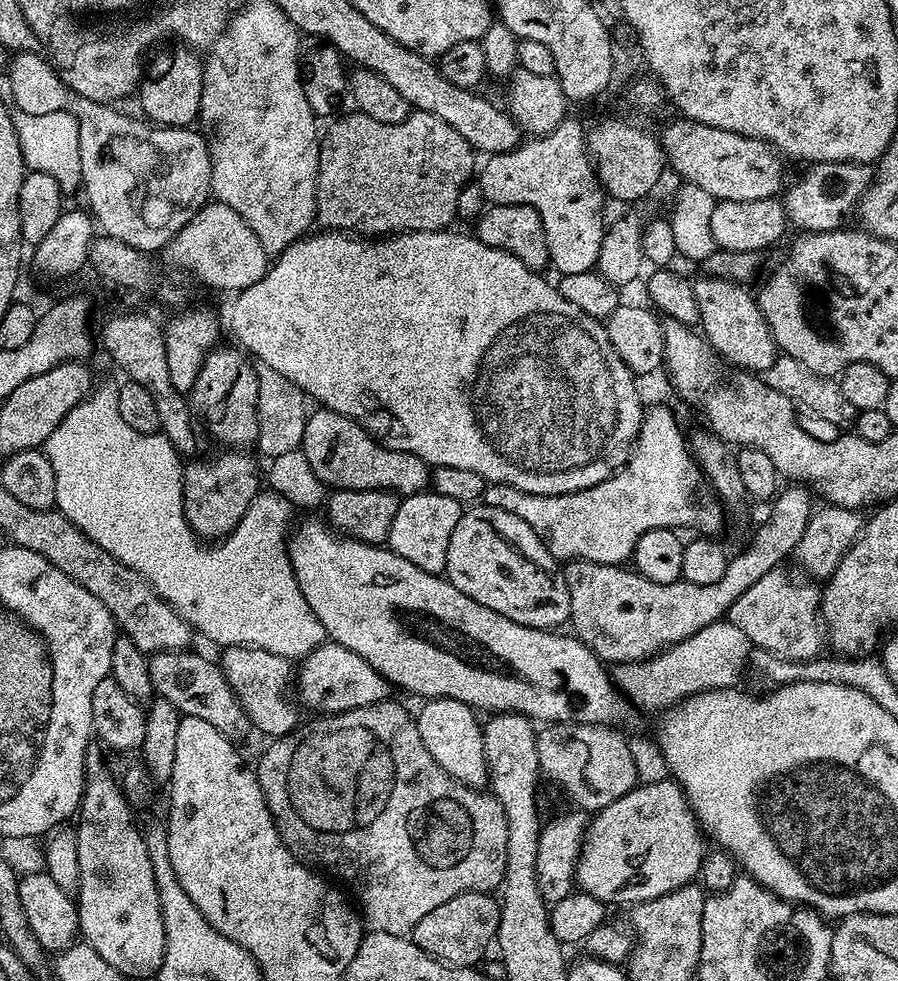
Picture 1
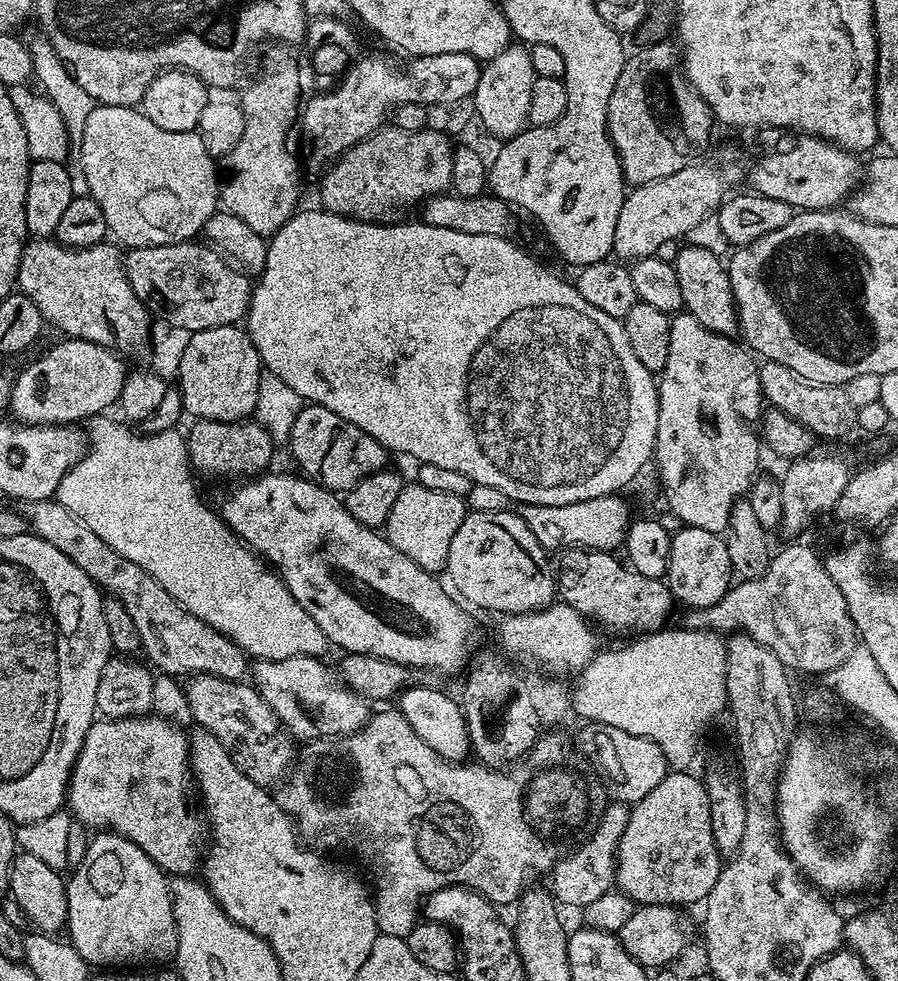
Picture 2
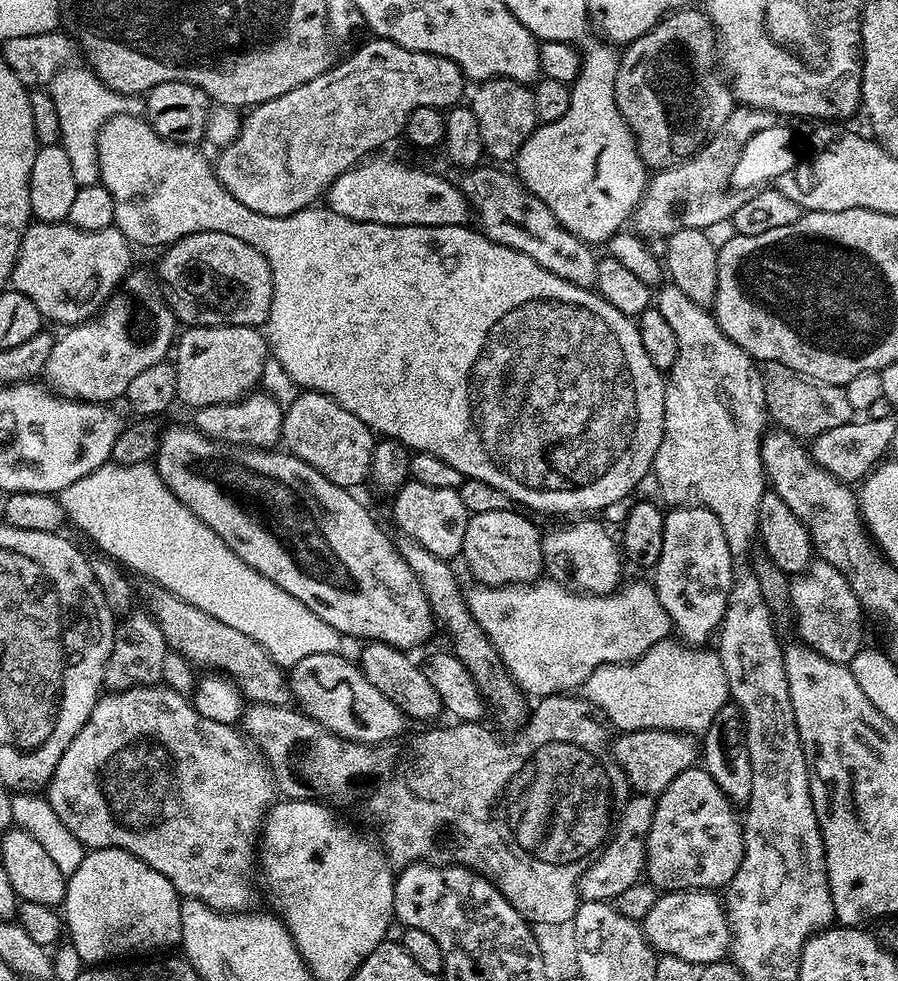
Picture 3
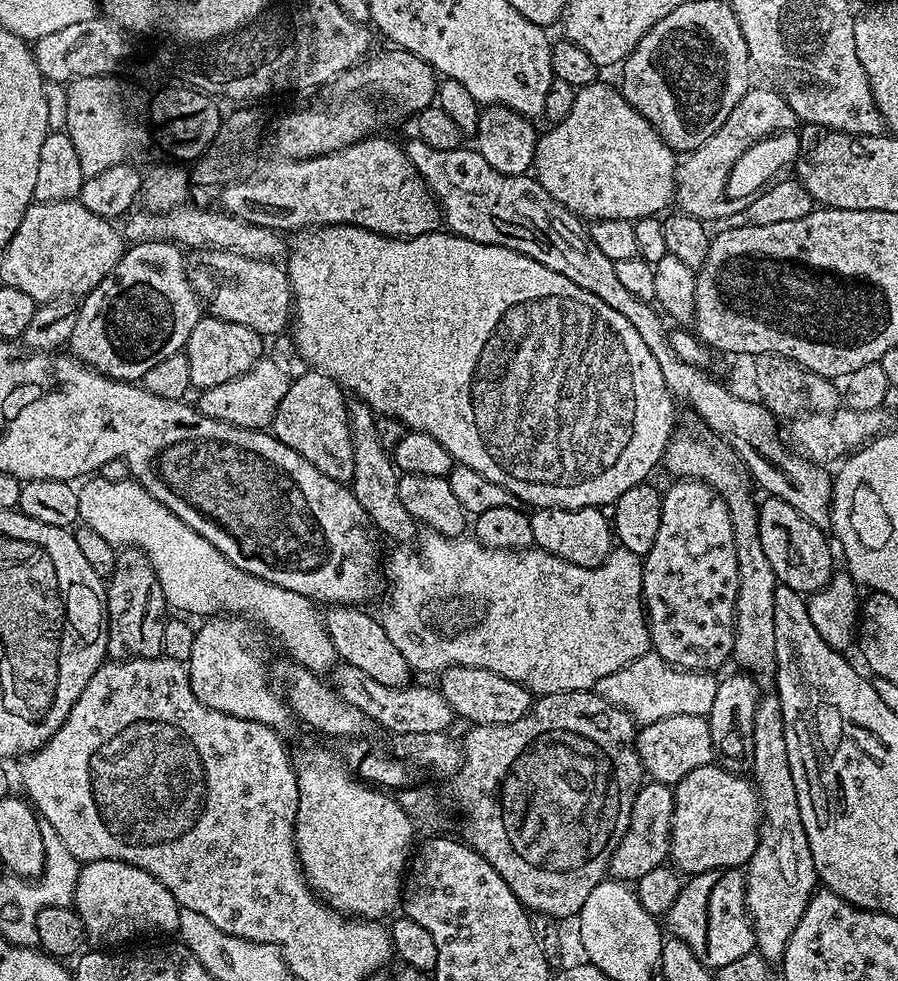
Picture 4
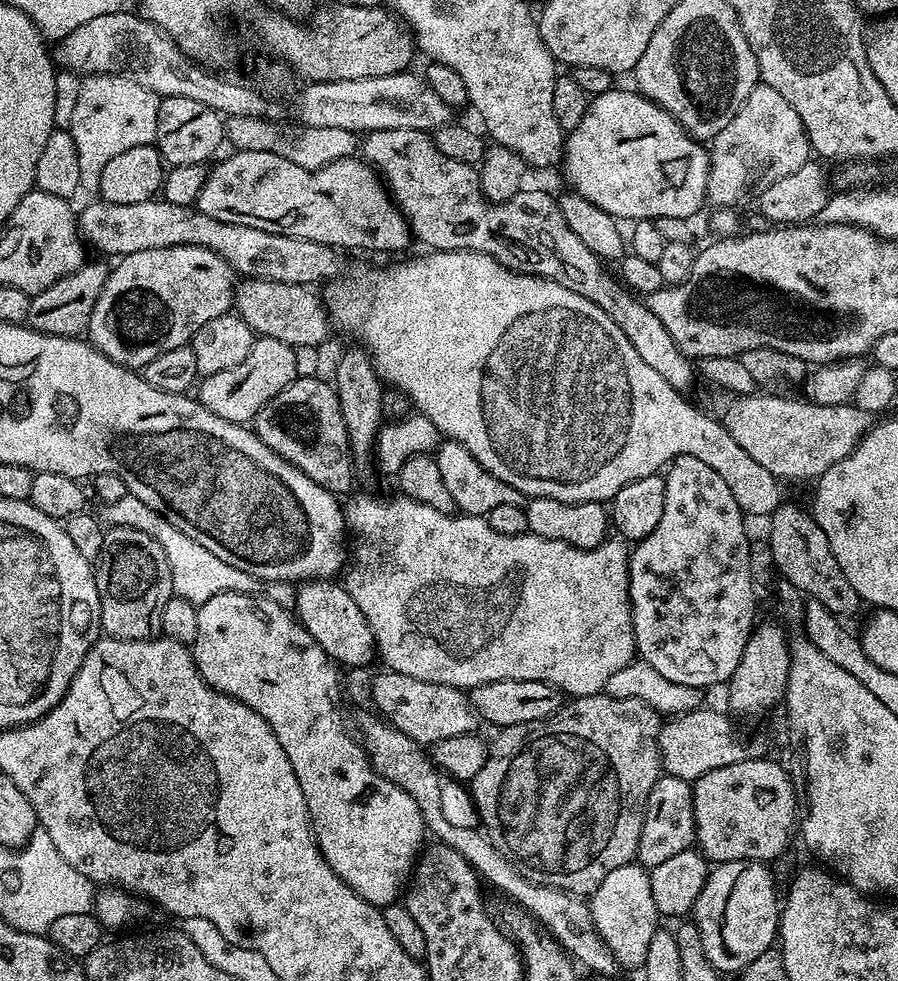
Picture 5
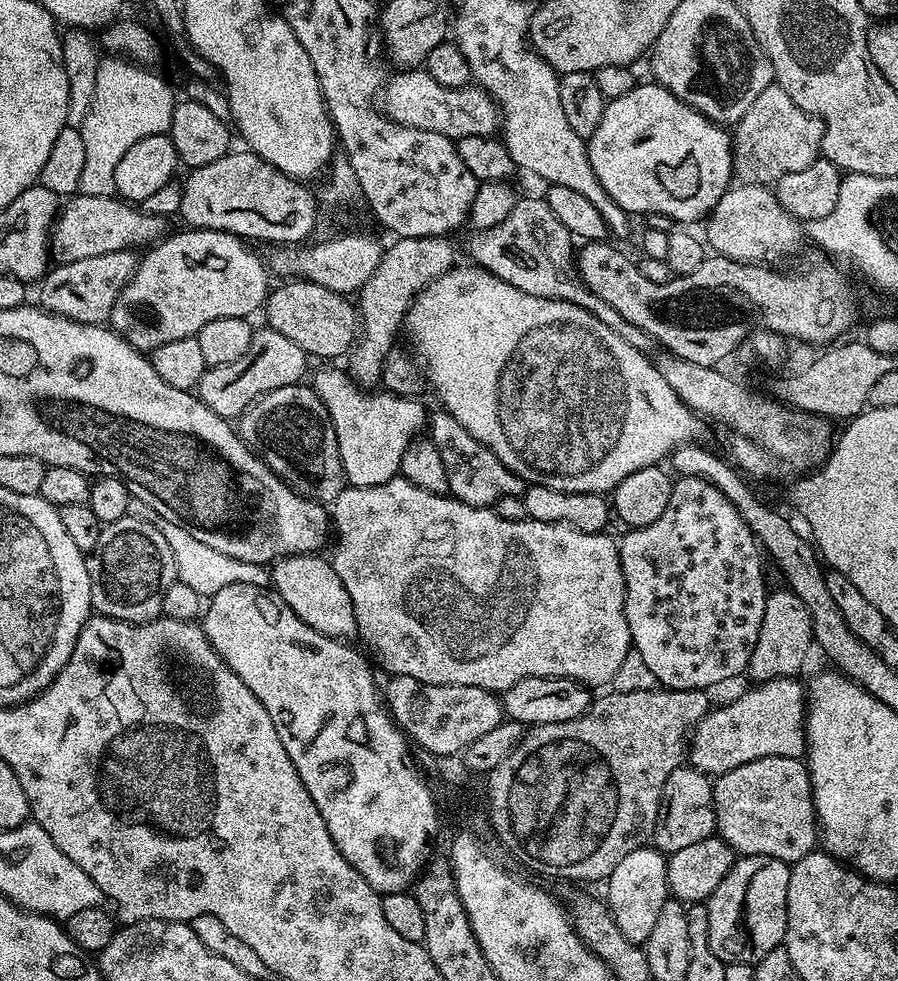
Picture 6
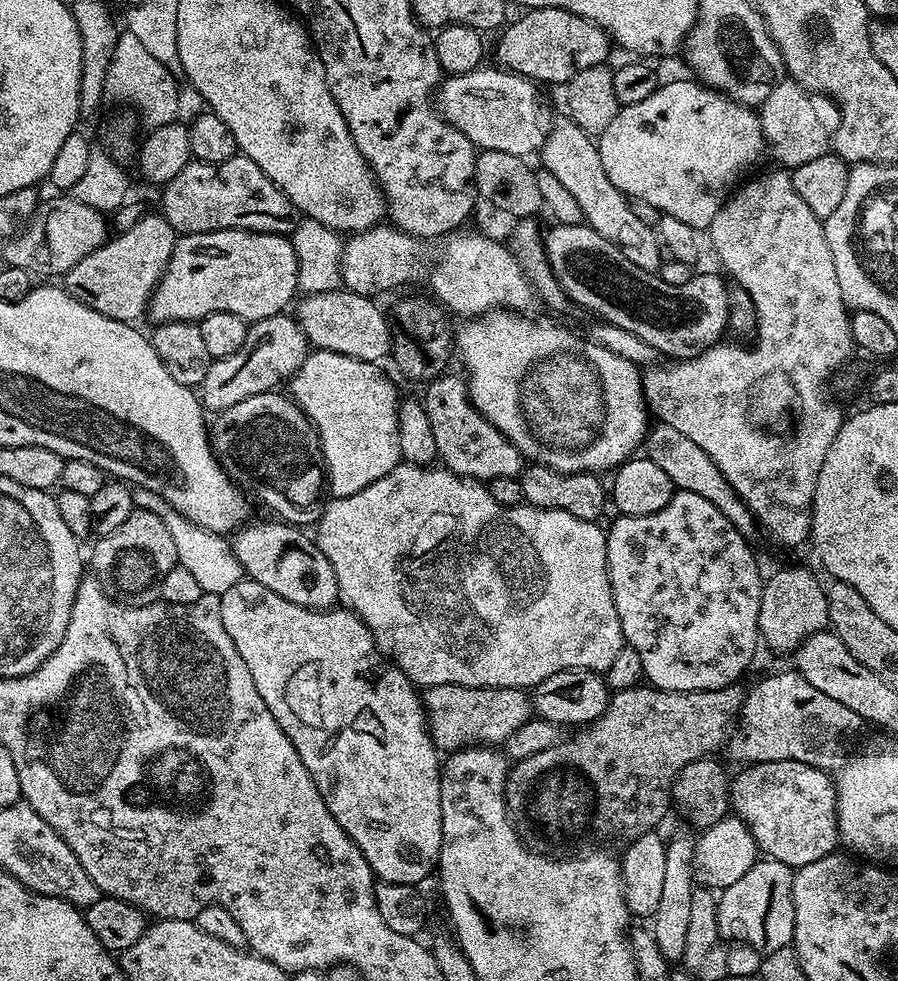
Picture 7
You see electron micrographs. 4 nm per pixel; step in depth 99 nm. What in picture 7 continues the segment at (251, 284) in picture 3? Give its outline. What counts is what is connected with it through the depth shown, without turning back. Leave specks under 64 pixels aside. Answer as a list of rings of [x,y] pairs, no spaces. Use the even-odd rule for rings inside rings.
[[[335,290],[324,293],[314,293],[305,295],[300,305],[295,305],[294,319],[300,328],[306,334],[309,345],[313,349],[322,352],[337,352],[338,354],[346,354],[353,356],[359,360],[365,360],[371,364],[383,361],[392,351],[393,329],[390,327],[389,317],[382,309],[376,305],[377,301],[371,296],[363,296],[357,292],[347,290]]]

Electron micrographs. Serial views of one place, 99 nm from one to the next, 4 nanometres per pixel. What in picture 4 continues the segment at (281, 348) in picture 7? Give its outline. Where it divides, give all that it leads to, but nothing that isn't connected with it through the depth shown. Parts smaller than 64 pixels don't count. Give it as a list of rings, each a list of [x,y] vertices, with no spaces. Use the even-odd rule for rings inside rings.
[[[262,358],[246,374],[238,374],[238,378],[230,378],[230,382],[222,382],[219,386],[210,386],[199,393],[194,406],[202,414],[239,428],[264,430],[271,425],[278,402],[286,394],[290,376],[276,360]]]

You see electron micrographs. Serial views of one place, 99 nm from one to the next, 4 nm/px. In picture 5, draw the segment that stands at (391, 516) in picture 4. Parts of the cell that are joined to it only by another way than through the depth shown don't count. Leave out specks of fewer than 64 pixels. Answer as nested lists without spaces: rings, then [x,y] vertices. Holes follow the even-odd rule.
[[[363,346],[348,348],[340,356],[336,364],[336,380],[334,387],[336,397],[342,410],[342,418],[346,422],[346,434],[348,445],[352,448],[352,455],[357,461],[369,459],[370,454],[376,451],[376,439],[380,436],[380,429],[385,423],[382,414],[382,394],[385,385],[379,374],[376,373],[376,365],[372,363],[369,349]]]

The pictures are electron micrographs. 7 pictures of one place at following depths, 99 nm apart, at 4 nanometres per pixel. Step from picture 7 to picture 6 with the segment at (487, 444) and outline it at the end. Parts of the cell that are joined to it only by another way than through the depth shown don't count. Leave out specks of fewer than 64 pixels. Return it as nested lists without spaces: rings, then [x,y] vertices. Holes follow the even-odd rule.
[[[437,410],[430,416],[430,439],[438,446],[438,455],[442,457],[442,466],[446,466],[446,482],[448,492],[457,500],[466,502],[472,508],[492,508],[502,498],[511,496],[523,496],[525,483],[518,474],[506,470],[502,462],[498,462],[498,456],[487,448],[458,418],[454,418],[449,412]]]

